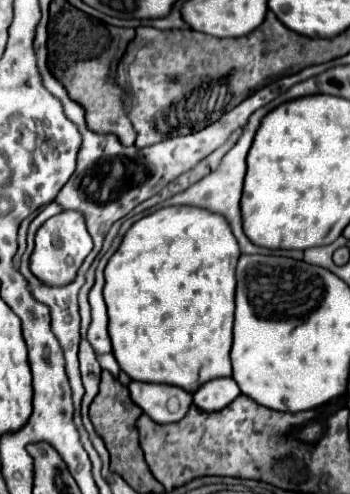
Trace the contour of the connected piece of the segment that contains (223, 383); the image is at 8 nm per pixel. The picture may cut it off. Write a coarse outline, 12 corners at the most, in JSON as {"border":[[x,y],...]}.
{"border":[[232,376],[196,390],[194,404],[206,412],[226,408],[240,388]]}

